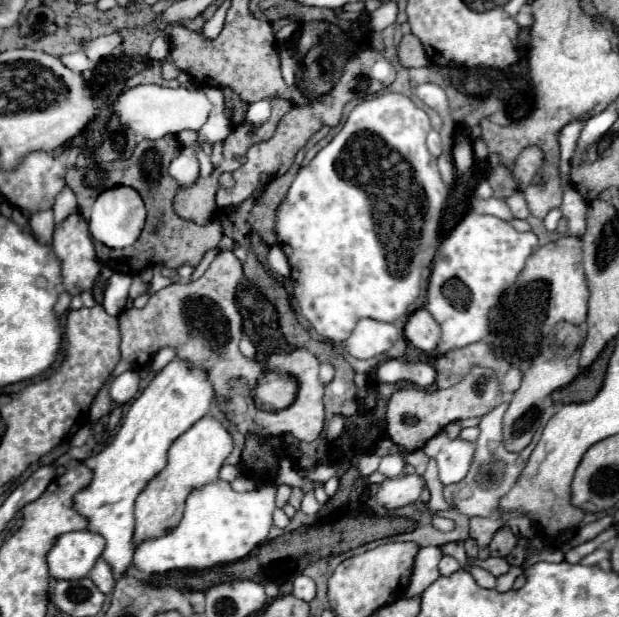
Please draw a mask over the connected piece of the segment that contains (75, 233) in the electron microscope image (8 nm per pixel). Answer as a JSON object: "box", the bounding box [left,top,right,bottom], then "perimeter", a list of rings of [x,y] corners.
{"box":[51,211,101,295],"perimeter":[[[73,211],[63,223],[55,225],[51,247],[53,247],[55,255],[61,259],[61,277],[63,277],[61,287],[65,291],[69,291],[71,295],[79,295],[79,293],[91,289],[101,271],[101,263],[97,261],[97,253],[95,253],[95,245],[91,243],[87,221],[81,217],[79,211]]]}

